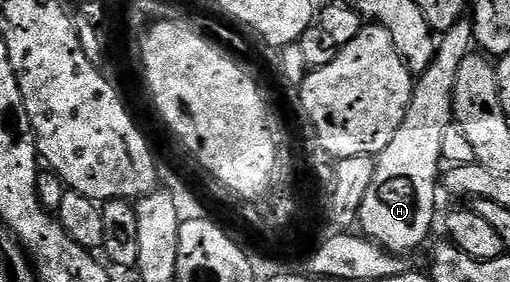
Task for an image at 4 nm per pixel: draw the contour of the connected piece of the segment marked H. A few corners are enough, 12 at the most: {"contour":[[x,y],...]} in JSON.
{"contour":[[475,28],[442,31],[361,200],[393,254],[431,234],[451,93]]}

